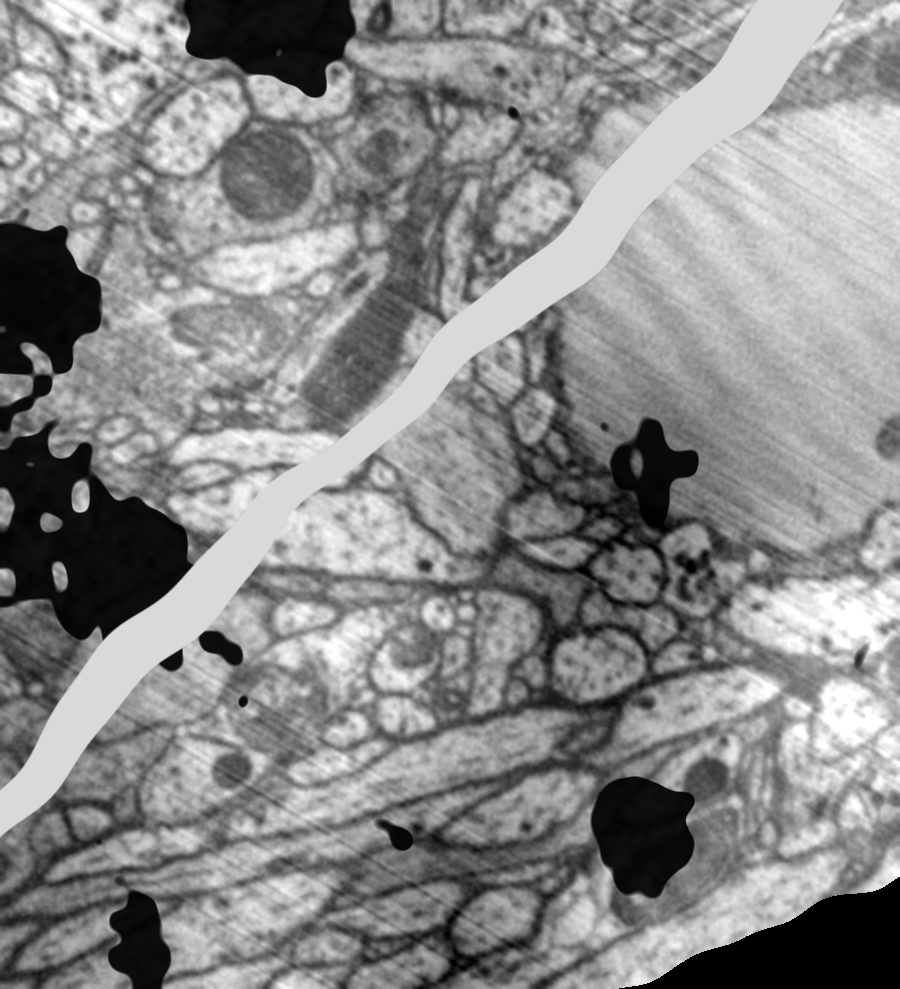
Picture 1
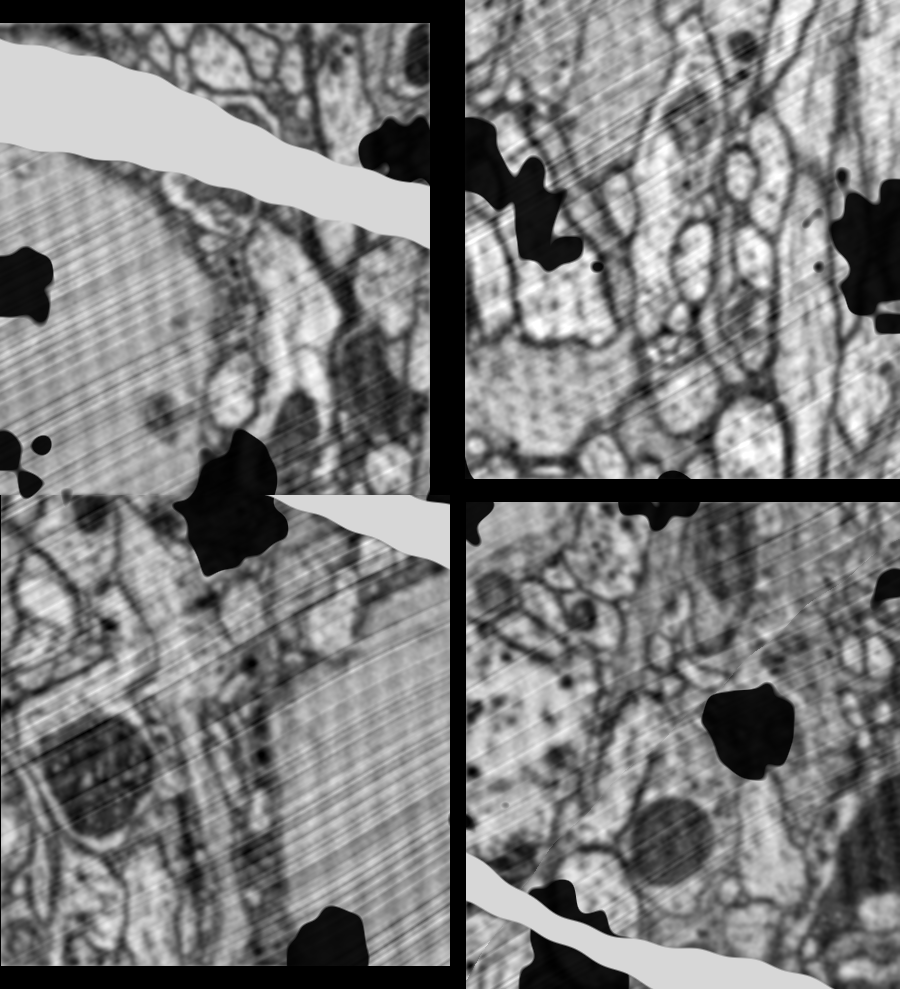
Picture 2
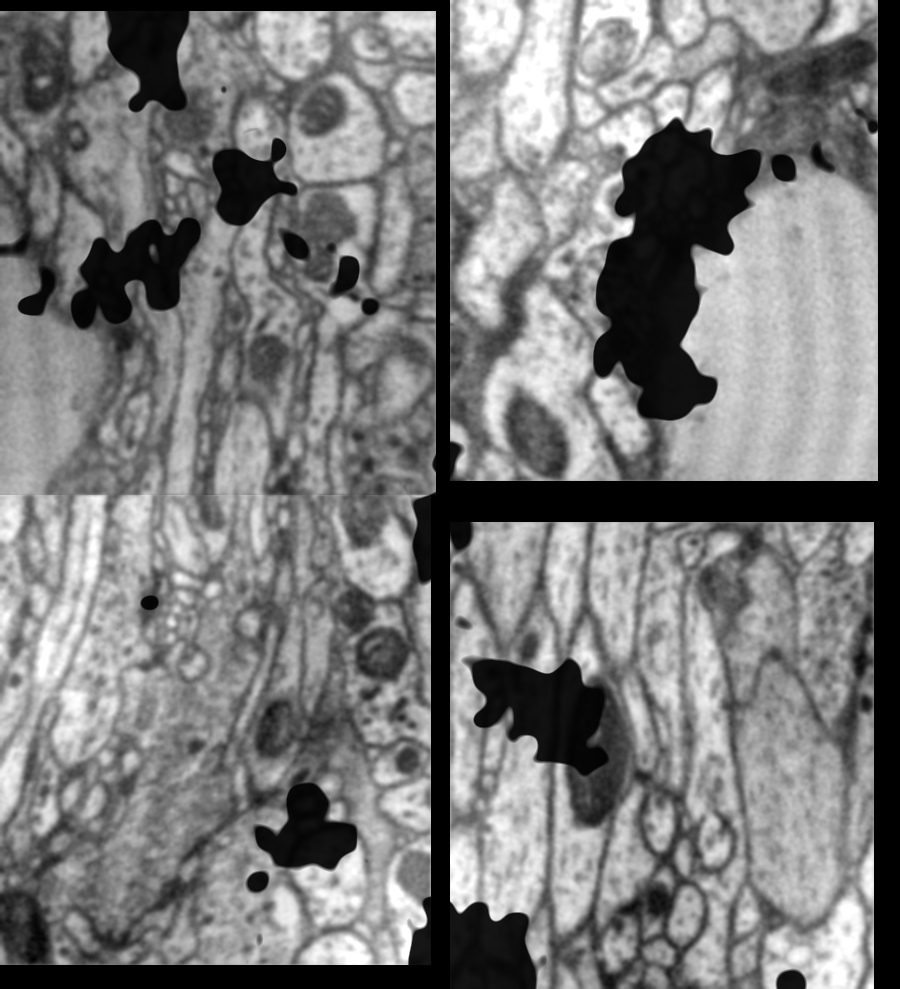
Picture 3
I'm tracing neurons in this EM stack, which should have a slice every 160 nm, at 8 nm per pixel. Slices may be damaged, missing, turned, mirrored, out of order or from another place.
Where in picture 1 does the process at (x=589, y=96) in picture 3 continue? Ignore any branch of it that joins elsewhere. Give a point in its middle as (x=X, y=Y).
(x=676, y=656)

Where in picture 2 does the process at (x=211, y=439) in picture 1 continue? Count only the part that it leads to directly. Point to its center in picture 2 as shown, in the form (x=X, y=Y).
(x=490, y=282)

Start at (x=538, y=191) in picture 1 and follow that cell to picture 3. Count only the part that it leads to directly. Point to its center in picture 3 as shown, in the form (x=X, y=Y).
(x=79, y=253)

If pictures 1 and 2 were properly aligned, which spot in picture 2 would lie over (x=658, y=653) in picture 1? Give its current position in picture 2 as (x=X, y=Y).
(x=285, y=52)

